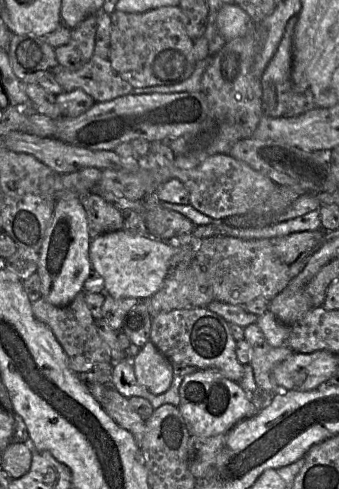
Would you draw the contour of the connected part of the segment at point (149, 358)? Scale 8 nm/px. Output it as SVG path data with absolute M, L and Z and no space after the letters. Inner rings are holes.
M151 342L145 344L133 361L137 382L150 393L166 392L173 379L173 364Z

